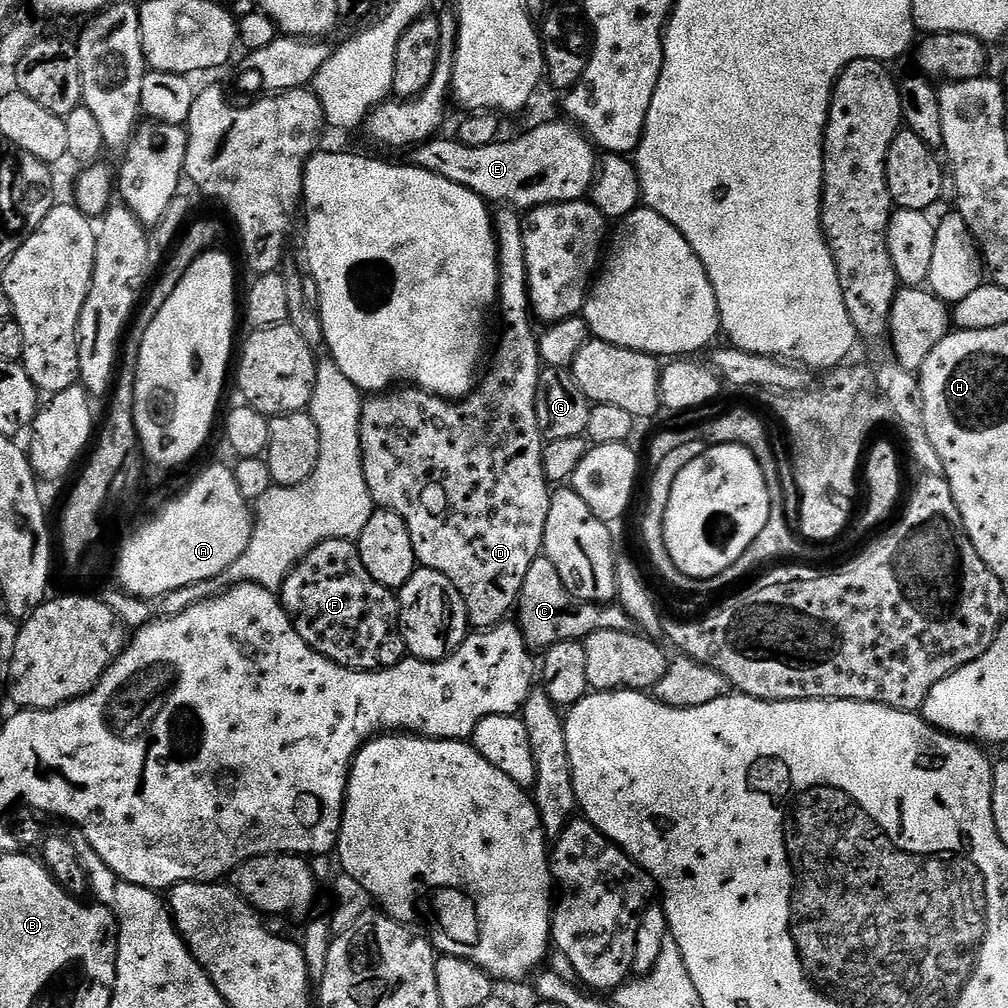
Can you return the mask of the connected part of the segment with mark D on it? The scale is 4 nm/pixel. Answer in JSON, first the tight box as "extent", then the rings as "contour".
{"extent":[360,207,553,630],"contour":[[[501,207],[494,216],[496,230],[496,247],[500,249],[500,295],[498,297],[498,312],[504,319],[508,329],[496,348],[496,357],[488,368],[488,373],[483,373],[478,386],[473,387],[467,396],[458,400],[445,400],[442,396],[435,396],[432,392],[423,392],[415,386],[404,386],[399,390],[389,390],[383,394],[376,394],[365,403],[360,419],[360,445],[362,446],[362,470],[366,474],[366,486],[372,495],[372,503],[377,509],[398,514],[402,522],[410,530],[410,542],[414,542],[414,554],[417,565],[421,568],[438,570],[438,574],[446,574],[450,582],[454,582],[454,590],[462,594],[462,602],[466,602],[468,622],[473,629],[483,630],[492,628],[495,624],[503,624],[513,615],[517,607],[522,582],[526,578],[526,570],[530,570],[530,562],[534,562],[541,555],[544,547],[544,531],[546,530],[546,518],[550,514],[550,502],[553,489],[550,487],[544,473],[544,445],[546,443],[542,430],[538,426],[538,410],[536,399],[538,398],[538,386],[540,385],[540,373],[542,361],[540,358],[540,341],[537,329],[532,329],[534,316],[530,311],[528,299],[528,271],[526,270],[526,246],[524,245],[524,222],[521,213],[515,208]]]}

